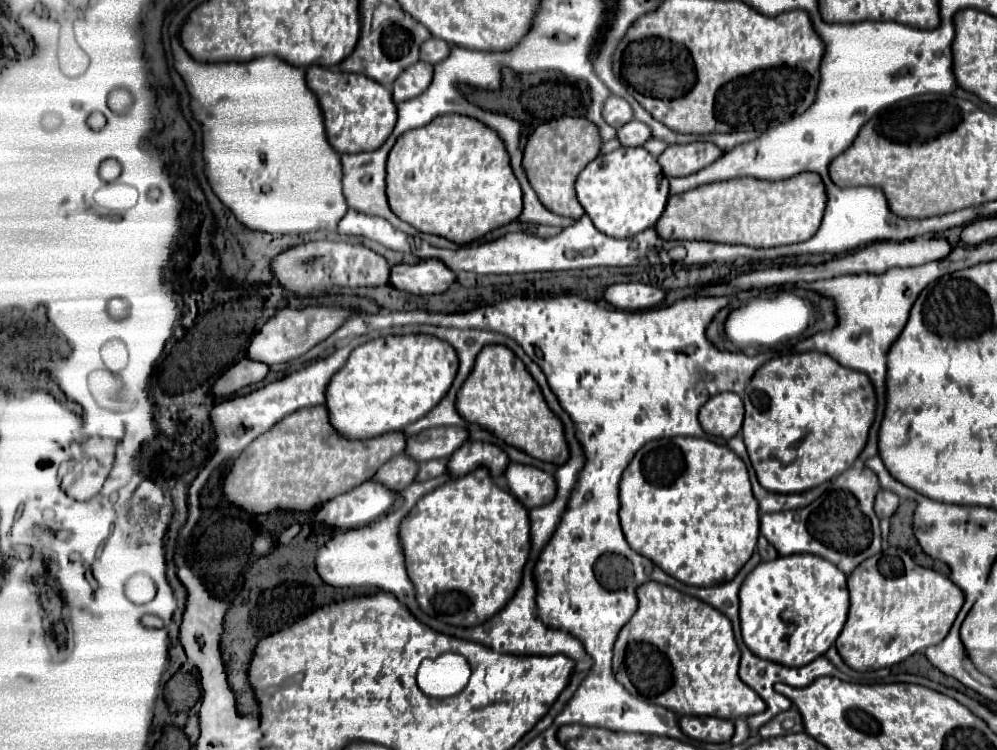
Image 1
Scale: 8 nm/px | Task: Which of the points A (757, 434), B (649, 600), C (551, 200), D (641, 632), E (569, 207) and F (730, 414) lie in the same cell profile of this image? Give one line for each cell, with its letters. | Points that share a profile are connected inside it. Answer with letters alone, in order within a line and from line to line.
A
B D
C E
F

